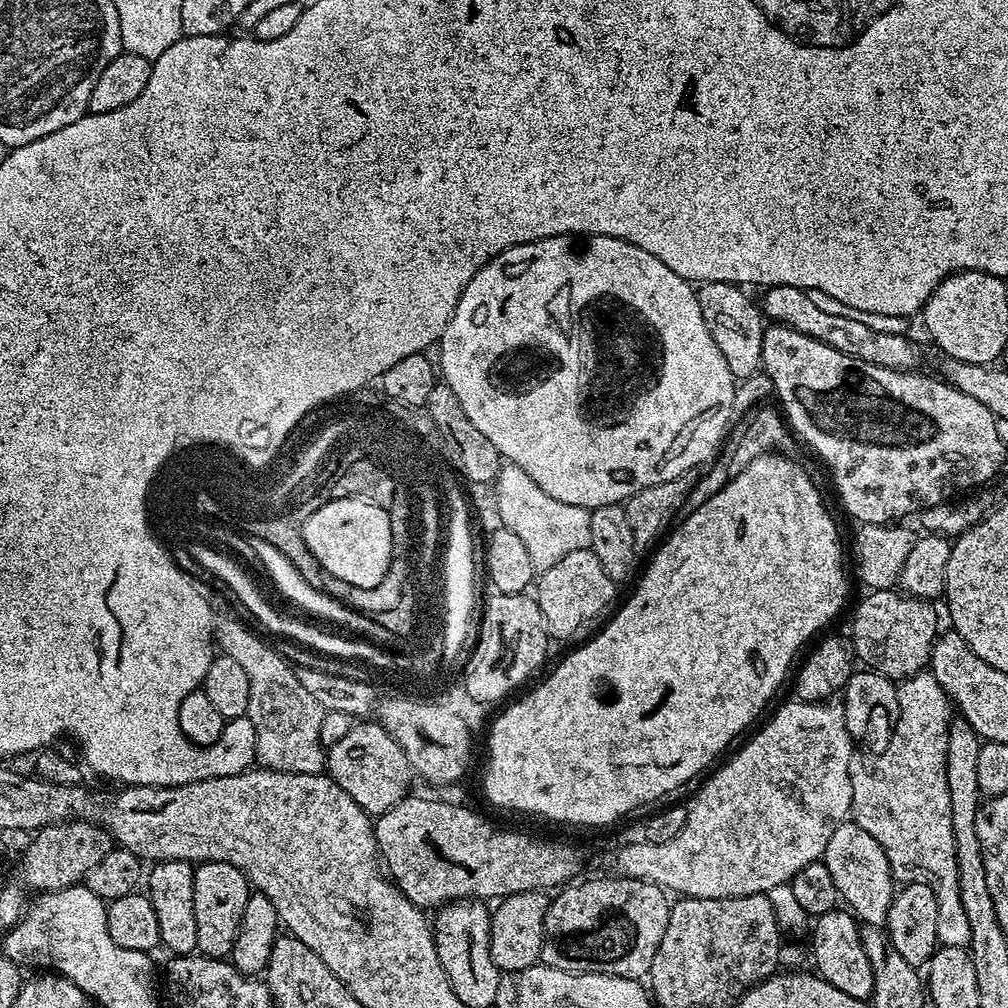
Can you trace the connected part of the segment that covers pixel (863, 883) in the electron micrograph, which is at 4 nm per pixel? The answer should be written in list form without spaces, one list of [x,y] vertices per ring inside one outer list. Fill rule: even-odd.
[[[854,822],[840,824],[826,843],[822,857],[830,878],[834,878],[839,899],[844,900],[853,916],[861,925],[887,925],[890,902],[894,895],[894,881],[890,864],[882,846]],[[893,887],[893,888],[892,888]]]

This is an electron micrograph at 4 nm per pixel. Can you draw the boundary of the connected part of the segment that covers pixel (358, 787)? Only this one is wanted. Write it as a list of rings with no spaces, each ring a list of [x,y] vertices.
[[[372,722],[353,723],[350,734],[346,734],[346,738],[334,742],[334,746],[327,749],[326,772],[334,782],[338,782],[338,786],[342,786],[342,790],[346,790],[346,794],[350,794],[350,798],[354,798],[354,802],[358,802],[358,806],[363,812],[375,818],[381,816],[386,810],[390,810],[390,806],[394,806],[409,795],[408,783],[414,780],[414,773],[402,746],[398,746],[398,742],[394,742],[394,738],[384,729],[383,724],[368,723]]]

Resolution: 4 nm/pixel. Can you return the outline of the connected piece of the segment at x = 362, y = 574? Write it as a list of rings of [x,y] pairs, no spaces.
[[[354,496],[330,500],[306,518],[303,529],[313,561],[333,581],[366,588],[381,587],[385,583],[392,552],[391,518],[387,507]]]

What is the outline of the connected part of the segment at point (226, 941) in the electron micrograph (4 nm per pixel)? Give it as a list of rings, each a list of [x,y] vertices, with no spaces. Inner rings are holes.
[[[205,860],[195,865],[194,874],[194,919],[198,925],[196,952],[201,956],[212,956],[222,960],[232,955],[234,938],[242,922],[242,910],[250,895],[248,879],[242,870],[226,862]]]

